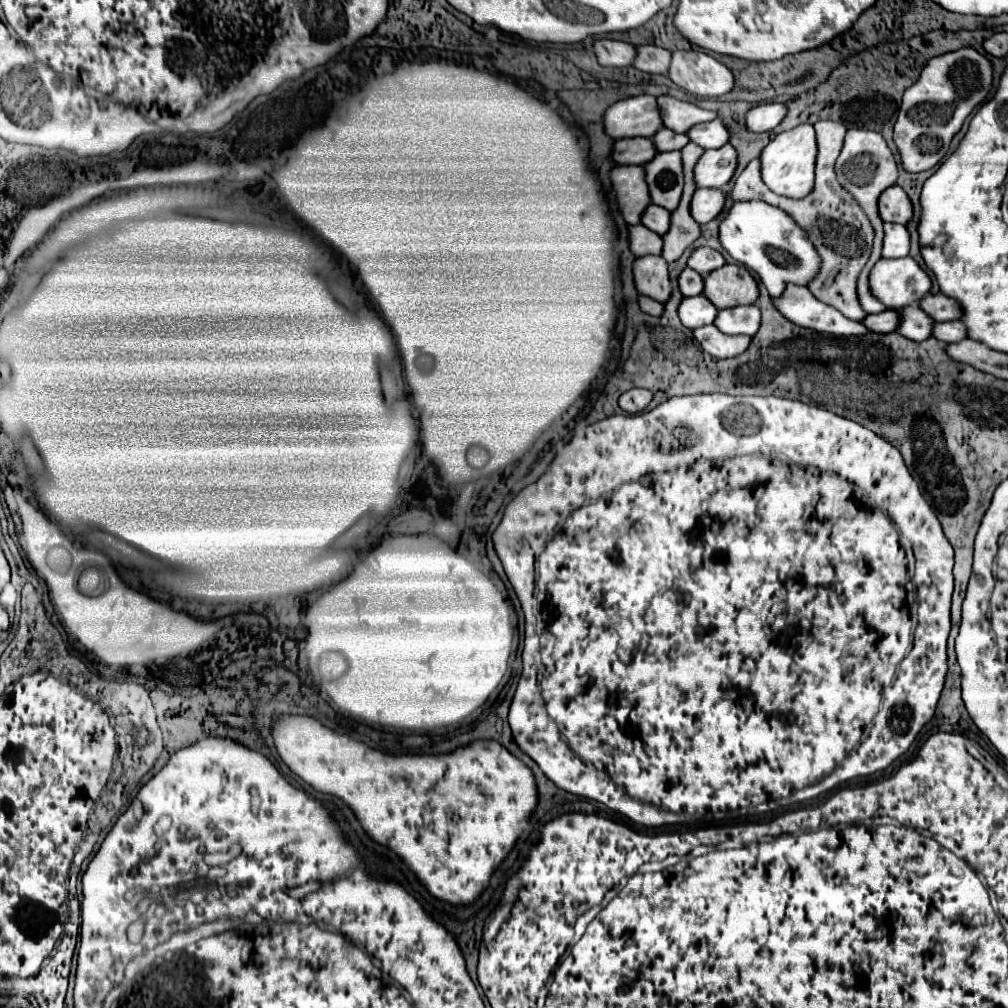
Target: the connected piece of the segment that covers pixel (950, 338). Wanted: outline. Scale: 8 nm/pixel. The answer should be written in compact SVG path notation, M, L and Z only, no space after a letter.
M945 321L933 325L933 337L945 343L955 343L965 339L965 325L959 321Z

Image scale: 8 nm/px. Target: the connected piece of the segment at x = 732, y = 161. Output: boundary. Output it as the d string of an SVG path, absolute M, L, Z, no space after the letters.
M723 145L719 149L705 151L695 163L695 185L719 189L733 177L737 167L737 153L731 145Z

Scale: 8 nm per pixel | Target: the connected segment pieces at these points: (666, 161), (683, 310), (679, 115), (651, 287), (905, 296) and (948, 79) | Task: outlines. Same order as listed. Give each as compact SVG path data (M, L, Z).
M679 151L659 153L651 161L647 161L643 169L645 169L645 181L649 187L651 203L671 211L679 203L679 195L683 189Z
M683 297L679 305L679 319L687 329L697 329L701 325L711 325L717 317L717 309L709 303L707 297Z
M669 95L657 97L657 105L661 111L661 121L665 123L667 129L671 129L675 133L685 133L689 127L693 127L697 123L715 119L713 111L699 109L693 103L685 103L685 101L679 101Z
M639 257L633 263L633 281L639 293L649 295L661 303L671 295L667 263L661 257Z
M911 257L879 259L869 273L869 289L887 309L897 309L929 293L931 279Z
M965 47L933 57L921 77L903 95L893 127L893 143L901 157L901 167L909 173L927 171L941 163L949 151L953 135L961 129L969 113L985 101L991 89L991 65L985 55Z

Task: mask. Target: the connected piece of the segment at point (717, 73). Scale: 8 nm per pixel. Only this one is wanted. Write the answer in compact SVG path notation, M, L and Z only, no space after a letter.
M675 51L667 77L697 97L721 97L733 89L731 71L703 51Z

